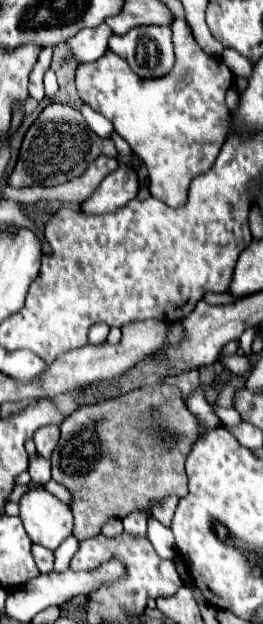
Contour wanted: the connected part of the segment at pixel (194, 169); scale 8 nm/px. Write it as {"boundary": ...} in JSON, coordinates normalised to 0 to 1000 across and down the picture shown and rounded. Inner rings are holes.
{"boundary":[[[665,27],[650,46],[673,98],[627,123],[536,130],[475,95],[407,79],[384,95],[293,104],[285,136],[316,165],[392,181],[506,245],[544,255],[567,274],[574,313],[643,332],[681,332],[711,319],[726,287],[802,271],[871,216],[856,146],[886,138],[886,117],[833,91],[787,88],[749,72],[711,34]]]}

